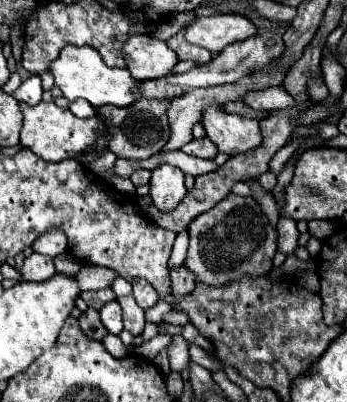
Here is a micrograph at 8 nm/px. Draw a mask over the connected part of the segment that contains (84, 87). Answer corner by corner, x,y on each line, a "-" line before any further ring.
77,45
65,47
63,53
51,63
49,71
55,77
55,85
61,87
63,95
69,101
87,99
93,107
101,107
101,105
127,107
141,99
141,91
139,91
141,83
131,77
129,69
111,69
111,67
103,65
99,51
95,51
91,47
77,47

